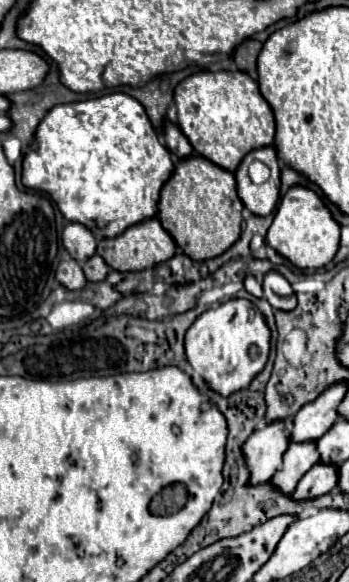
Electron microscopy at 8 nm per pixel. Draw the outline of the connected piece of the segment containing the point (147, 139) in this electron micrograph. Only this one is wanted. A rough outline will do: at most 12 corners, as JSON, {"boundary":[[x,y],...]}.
{"boundary":[[126,93],[54,105],[22,183],[116,237],[174,169]]}

